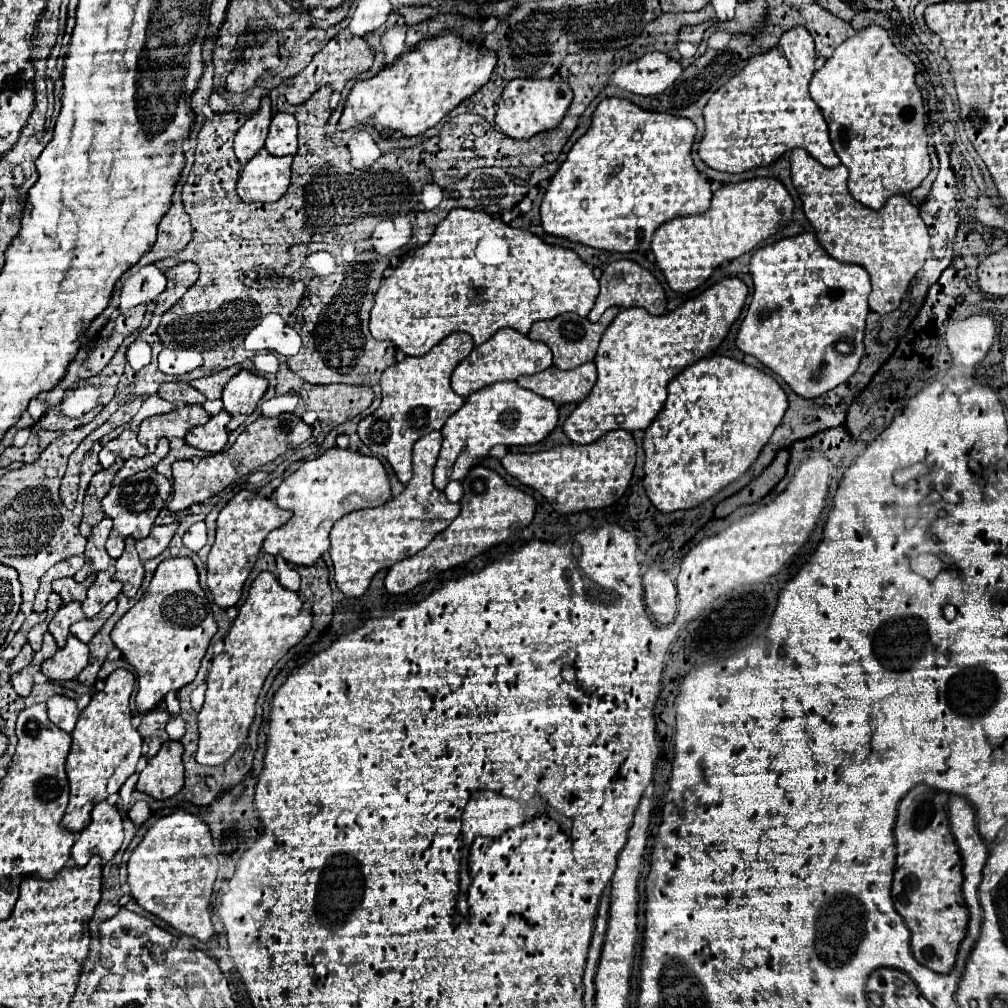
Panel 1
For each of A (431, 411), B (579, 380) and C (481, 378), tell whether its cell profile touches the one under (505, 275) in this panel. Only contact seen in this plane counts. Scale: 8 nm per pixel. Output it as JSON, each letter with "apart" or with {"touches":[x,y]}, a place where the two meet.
{"A":{"touches":[442,340]},"B":"apart","C":{"touches":[500,329]}}

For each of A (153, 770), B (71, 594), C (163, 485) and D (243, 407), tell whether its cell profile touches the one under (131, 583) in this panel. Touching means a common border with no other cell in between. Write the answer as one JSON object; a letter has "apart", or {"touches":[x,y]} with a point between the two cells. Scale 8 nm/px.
{"A":"apart","B":"apart","C":{"touches":[124,545]},"D":"apart"}

